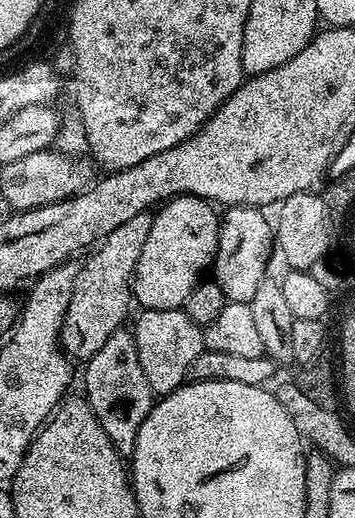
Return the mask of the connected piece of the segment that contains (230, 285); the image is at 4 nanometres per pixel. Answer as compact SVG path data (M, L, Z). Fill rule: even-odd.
M236 204L221 213L218 226L218 249L214 255L212 278L224 290L227 301L235 304L249 304L262 280L267 279L266 263L270 251L276 248L271 221L261 207L249 204ZM226 212L226 213L225 213Z

